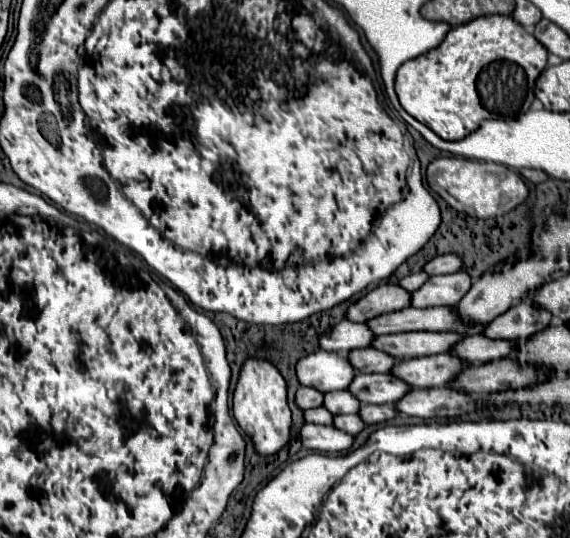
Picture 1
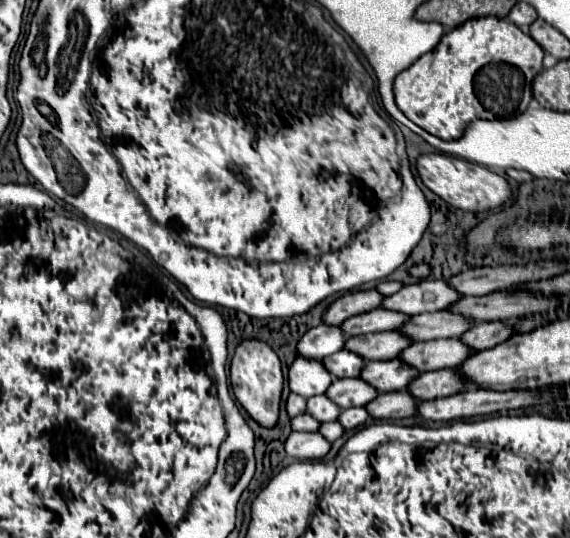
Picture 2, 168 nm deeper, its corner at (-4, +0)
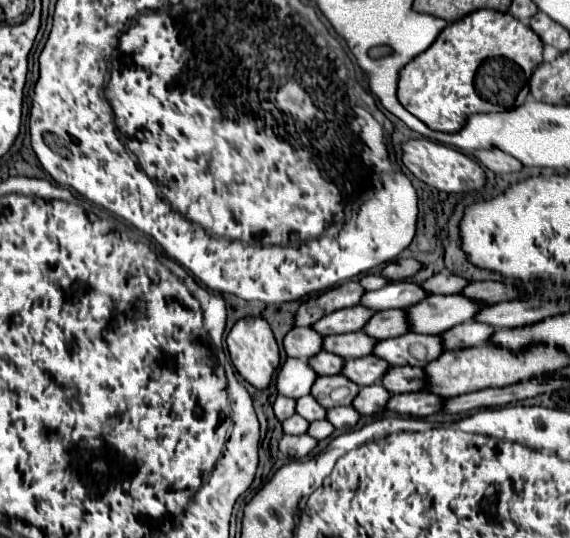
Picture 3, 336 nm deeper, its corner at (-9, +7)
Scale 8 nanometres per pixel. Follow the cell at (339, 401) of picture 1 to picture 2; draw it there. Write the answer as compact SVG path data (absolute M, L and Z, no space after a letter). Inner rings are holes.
M315 395L307 399L307 413L319 423L325 423L325 421L337 421L337 415L341 413L341 409L335 403L329 403L325 395Z

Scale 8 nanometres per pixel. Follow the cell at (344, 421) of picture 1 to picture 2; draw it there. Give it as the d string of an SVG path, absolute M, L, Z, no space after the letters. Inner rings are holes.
M333 421L333 423L323 423L317 433L323 435L327 441L335 441L335 439L339 439L339 437L343 435L343 427L341 427L337 421Z

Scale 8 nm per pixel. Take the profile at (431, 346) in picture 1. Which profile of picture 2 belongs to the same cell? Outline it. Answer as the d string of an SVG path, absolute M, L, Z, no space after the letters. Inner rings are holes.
M397 331L373 333L373 335L357 335L345 341L345 351L361 355L367 361L389 361L395 359L411 341Z

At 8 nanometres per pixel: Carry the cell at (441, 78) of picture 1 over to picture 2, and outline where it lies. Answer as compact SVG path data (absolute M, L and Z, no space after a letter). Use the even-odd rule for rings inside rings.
M497 17L469 19L461 27L447 31L439 45L417 59L409 69L401 71L395 79L397 107L421 129L439 139L459 139L463 129L475 119L509 119L523 113L531 101L531 83L543 69L541 47L523 33L517 25Z

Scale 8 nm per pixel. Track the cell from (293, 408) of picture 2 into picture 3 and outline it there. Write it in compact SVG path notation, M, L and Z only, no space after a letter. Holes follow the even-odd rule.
M278 396L276 402L274 402L274 414L276 414L276 418L280 422L290 418L294 414L294 404L296 404L296 400L290 400L286 396Z

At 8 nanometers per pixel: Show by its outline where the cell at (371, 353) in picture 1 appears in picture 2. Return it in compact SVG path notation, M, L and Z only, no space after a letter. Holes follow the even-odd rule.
M339 351L335 355L325 357L321 363L333 377L341 379L341 377L359 377L365 359L361 359L359 355L353 355L349 351Z

